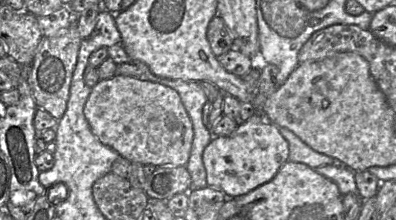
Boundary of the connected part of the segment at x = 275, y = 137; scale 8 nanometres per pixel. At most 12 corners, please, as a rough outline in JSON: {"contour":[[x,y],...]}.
{"contour":[[257,112],[203,151],[207,185],[229,198],[287,161],[279,127]]}

